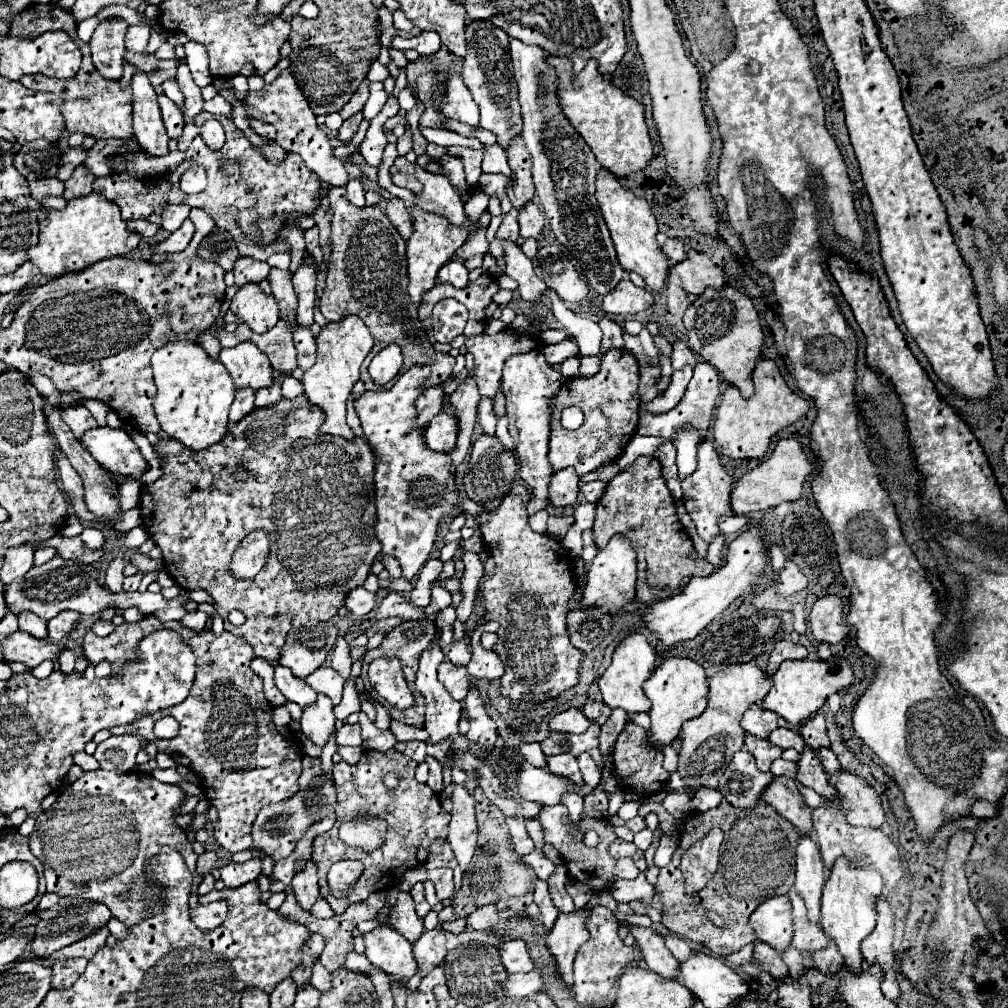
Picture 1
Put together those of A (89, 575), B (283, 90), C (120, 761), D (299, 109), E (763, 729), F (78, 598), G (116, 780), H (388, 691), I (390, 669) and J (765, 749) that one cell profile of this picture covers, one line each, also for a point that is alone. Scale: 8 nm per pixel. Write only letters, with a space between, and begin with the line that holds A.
A F
B D
C
E
G
H I
J

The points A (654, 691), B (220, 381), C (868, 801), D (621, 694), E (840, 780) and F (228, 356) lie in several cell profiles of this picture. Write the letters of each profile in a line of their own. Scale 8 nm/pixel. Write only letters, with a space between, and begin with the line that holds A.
A
B
C E
D
F

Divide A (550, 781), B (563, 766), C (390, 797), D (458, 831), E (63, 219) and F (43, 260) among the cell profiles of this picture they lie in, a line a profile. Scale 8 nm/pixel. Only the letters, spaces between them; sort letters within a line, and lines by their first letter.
A
B
C
D
E F

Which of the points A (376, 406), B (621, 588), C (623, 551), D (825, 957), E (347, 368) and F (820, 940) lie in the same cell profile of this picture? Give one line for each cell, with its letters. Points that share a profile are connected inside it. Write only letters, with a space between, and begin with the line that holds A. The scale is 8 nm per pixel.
A
B C
D
E
F

